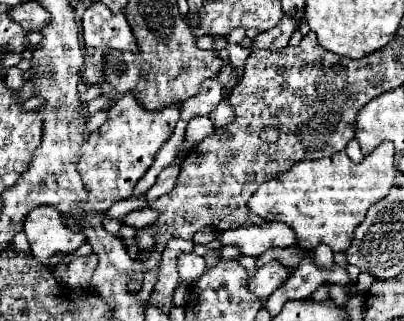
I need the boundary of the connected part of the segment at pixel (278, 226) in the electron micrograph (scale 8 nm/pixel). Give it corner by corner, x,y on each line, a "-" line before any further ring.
263,223
229,229
217,235
221,245
233,245
243,255
257,257
271,247
297,247
295,233
285,223

